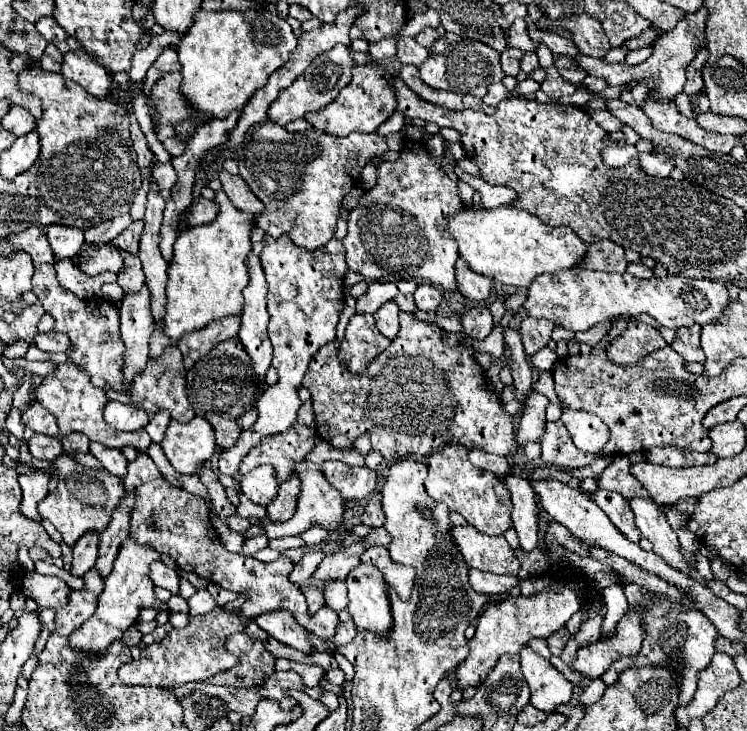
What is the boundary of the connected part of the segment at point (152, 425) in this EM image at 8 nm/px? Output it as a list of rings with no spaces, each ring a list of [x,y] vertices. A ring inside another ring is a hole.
[[[162,410],[162,412],[158,412],[158,414],[152,416],[152,420],[146,426],[146,432],[150,434],[152,442],[162,442],[164,432],[168,428],[168,422],[170,422],[170,414],[166,414],[166,410]]]

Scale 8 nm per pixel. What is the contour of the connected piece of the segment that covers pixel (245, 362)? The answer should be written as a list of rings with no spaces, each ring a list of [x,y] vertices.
[[[234,336],[230,340],[218,342],[204,358],[200,358],[188,370],[186,380],[188,400],[192,402],[192,408],[196,408],[196,414],[206,418],[214,426],[216,442],[222,450],[232,448],[242,434],[238,418],[246,412],[246,406],[252,402],[252,394],[256,390],[254,368],[250,366],[250,356],[246,354],[240,338]]]

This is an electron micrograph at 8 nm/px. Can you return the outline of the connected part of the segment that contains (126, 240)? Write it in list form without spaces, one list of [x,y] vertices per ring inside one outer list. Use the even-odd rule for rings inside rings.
[[[142,220],[130,224],[122,234],[118,234],[118,236],[112,240],[112,244],[114,244],[114,246],[120,246],[122,250],[126,250],[126,252],[130,252],[130,254],[138,254],[138,242],[140,242],[140,238],[142,238],[142,226],[144,226]]]

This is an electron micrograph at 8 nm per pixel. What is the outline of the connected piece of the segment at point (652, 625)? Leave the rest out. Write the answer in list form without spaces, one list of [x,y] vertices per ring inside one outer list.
[[[650,592],[650,602],[644,606],[644,610],[638,610],[638,618],[642,620],[644,628],[644,642],[642,650],[634,658],[618,658],[618,662],[612,662],[610,670],[604,674],[604,682],[610,686],[616,682],[618,674],[626,670],[628,666],[650,666],[650,664],[674,664],[678,662],[680,670],[680,706],[688,704],[696,692],[696,678],[702,668],[706,668],[714,656],[714,642],[718,638],[718,632],[714,624],[696,608],[686,606],[684,602],[674,602],[670,598],[662,598]]]

